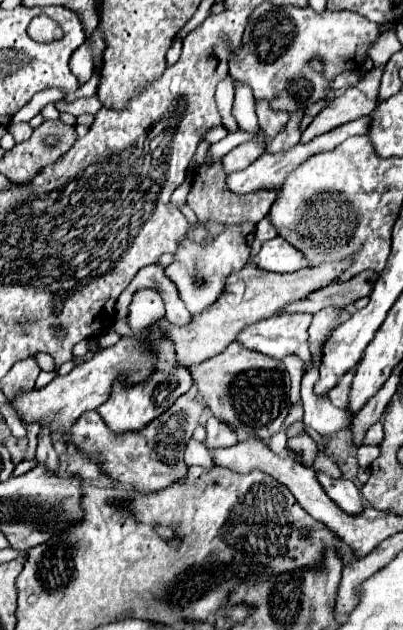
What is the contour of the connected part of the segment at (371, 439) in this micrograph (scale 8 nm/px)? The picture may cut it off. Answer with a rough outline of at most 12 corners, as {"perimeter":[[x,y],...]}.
{"perimeter":[[381,423],[365,433],[365,443],[361,445],[379,445],[385,439]]}

